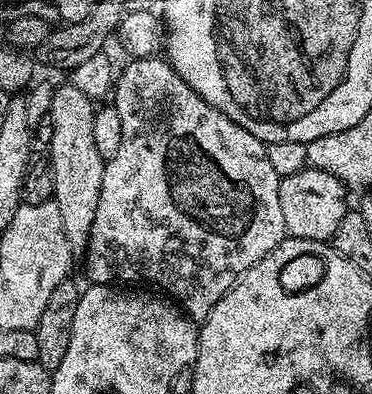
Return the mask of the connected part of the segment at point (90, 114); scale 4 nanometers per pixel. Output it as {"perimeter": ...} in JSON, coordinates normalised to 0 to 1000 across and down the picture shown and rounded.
{"perimeter":[[[194,213],[156,216],[142,231],[132,302],[142,332],[126,365],[126,398],[148,447],[140,510],[153,515],[159,548],[169,548],[180,619],[191,619],[199,640],[218,640],[239,617],[245,569],[255,569],[255,528],[266,528],[285,414],[285,404],[266,396],[266,376],[255,376],[253,251],[223,244]]]}

